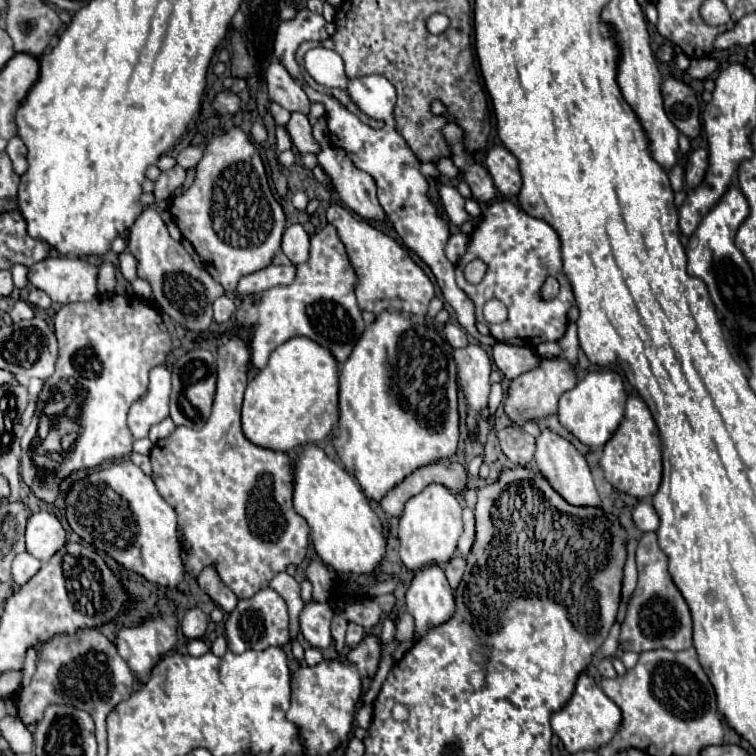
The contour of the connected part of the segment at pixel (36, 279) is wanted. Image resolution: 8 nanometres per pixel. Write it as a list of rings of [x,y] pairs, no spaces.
[[[47,257],[29,267],[29,285],[45,291],[55,303],[93,301],[97,285],[97,265],[77,257]]]

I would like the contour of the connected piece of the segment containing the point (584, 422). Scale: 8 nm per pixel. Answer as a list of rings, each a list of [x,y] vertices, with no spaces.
[[[615,371],[587,373],[585,379],[575,385],[575,389],[567,391],[559,399],[559,423],[591,451],[603,451],[605,443],[617,431],[617,425],[623,421],[625,399],[627,395],[623,389],[623,381]]]

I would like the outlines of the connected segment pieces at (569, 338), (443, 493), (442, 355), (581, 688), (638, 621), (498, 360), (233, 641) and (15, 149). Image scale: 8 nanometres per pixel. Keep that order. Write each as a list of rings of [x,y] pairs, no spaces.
[[[569,323],[567,333],[561,337],[561,347],[563,347],[563,357],[567,357],[567,361],[571,363],[571,367],[577,367],[579,361],[579,339],[577,339],[577,325]]]
[[[429,485],[407,501],[405,513],[399,519],[399,557],[411,571],[421,571],[427,565],[445,565],[455,555],[461,533],[463,521],[457,497],[443,485]]]
[[[385,311],[377,315],[375,323],[371,323],[363,337],[357,341],[351,357],[343,363],[341,367],[341,377],[339,377],[339,433],[333,439],[333,447],[343,463],[343,467],[359,481],[361,489],[365,491],[367,499],[371,501],[381,501],[393,485],[399,485],[409,473],[417,471],[419,467],[443,461],[447,457],[453,457],[457,451],[457,439],[459,439],[459,415],[457,415],[457,381],[455,381],[455,361],[453,361],[453,347],[433,329],[429,329],[427,321],[423,317],[407,317],[397,311]]]
[[[583,671],[575,683],[575,691],[571,699],[565,703],[563,709],[551,715],[551,727],[563,741],[565,749],[573,755],[577,751],[591,751],[599,749],[601,745],[609,743],[621,723],[621,709],[603,693],[603,689],[595,683],[595,679]]]
[[[643,533],[643,537],[639,539],[637,569],[639,569],[639,581],[637,589],[633,591],[627,603],[627,615],[625,621],[621,623],[619,645],[623,647],[623,651],[635,651],[635,653],[653,649],[669,649],[669,651],[689,649],[693,643],[689,605],[669,575],[667,557],[657,545],[655,533]]]
[[[507,343],[493,347],[493,361],[507,379],[515,379],[541,363],[541,359],[529,347],[515,347]]]
[[[261,589],[259,593],[255,593],[249,599],[239,599],[237,607],[233,609],[233,613],[227,615],[225,619],[225,639],[227,639],[227,647],[233,653],[243,653],[247,649],[255,649],[255,651],[263,651],[267,647],[283,647],[289,643],[289,615],[287,615],[287,605],[281,599],[281,595],[277,595],[273,589]]]
[[[13,137],[7,145],[7,153],[13,161],[13,169],[17,175],[23,175],[27,171],[27,147],[21,141],[21,137]]]

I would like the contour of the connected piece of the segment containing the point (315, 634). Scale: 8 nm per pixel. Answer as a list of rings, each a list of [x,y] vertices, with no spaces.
[[[307,603],[299,615],[299,627],[303,637],[317,649],[325,649],[331,645],[331,625],[333,609],[327,603]]]

